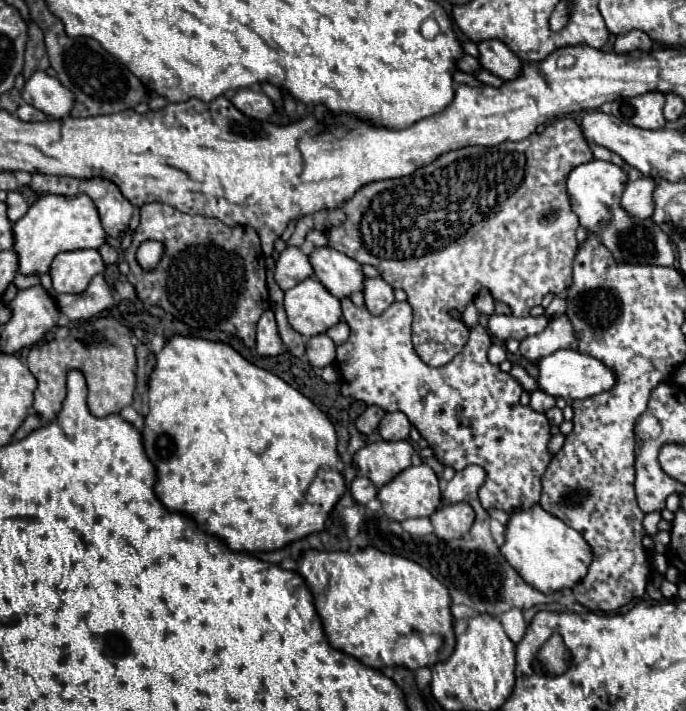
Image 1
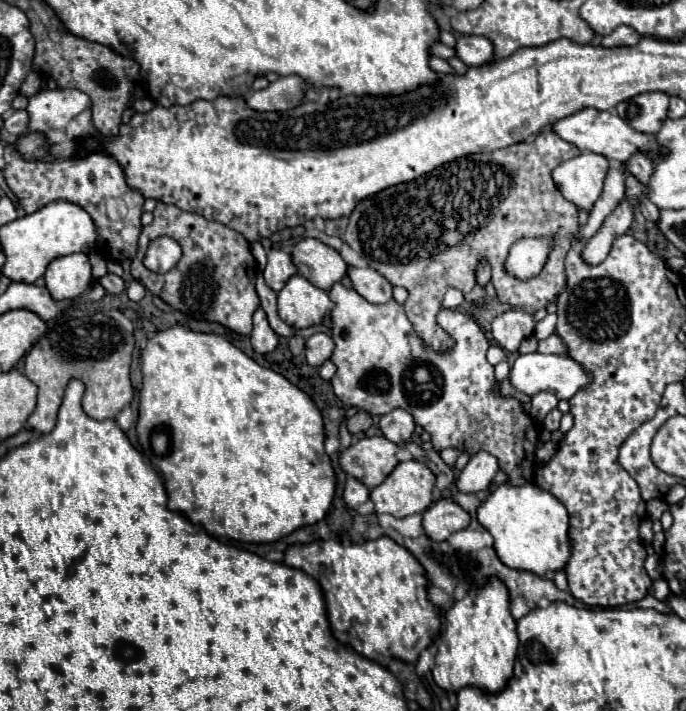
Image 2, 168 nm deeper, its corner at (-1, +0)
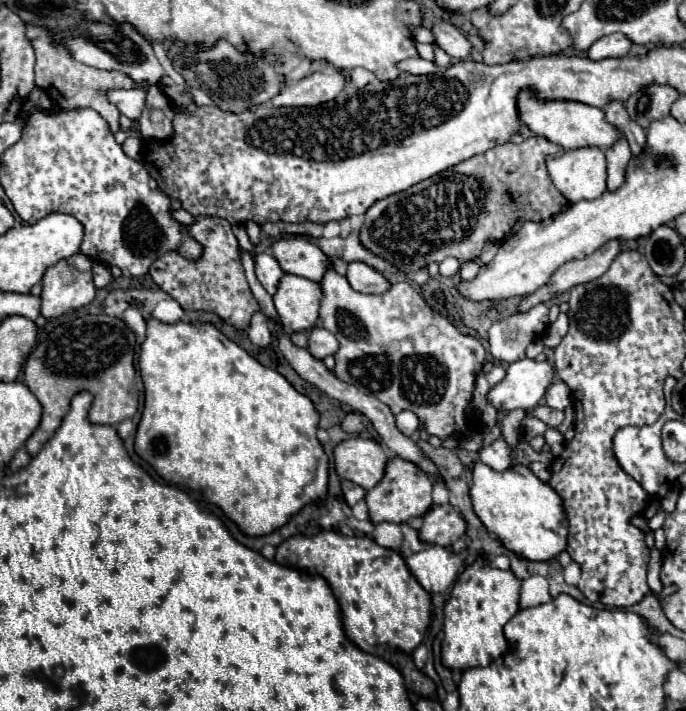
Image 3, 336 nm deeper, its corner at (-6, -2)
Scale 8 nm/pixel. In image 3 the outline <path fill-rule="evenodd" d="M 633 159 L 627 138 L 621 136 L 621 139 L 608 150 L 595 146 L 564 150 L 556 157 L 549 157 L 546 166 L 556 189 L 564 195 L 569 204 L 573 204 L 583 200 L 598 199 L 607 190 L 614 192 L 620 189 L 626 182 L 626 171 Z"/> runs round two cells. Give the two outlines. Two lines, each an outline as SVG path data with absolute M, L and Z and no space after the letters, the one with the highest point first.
M621 136L610 149L605 150L607 161L607 190L614 192L626 182L626 171L633 160L627 138Z
M595 146L581 149L564 150L556 157L549 157L546 161L547 171L556 189L564 198L573 204L583 200L598 199L607 191L607 161L605 150Z

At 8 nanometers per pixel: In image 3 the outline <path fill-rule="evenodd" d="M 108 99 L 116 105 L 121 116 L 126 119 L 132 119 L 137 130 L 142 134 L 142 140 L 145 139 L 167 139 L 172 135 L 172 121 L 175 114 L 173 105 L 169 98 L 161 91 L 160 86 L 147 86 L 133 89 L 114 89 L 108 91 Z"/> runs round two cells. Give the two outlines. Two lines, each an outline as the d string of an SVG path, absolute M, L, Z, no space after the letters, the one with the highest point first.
M147 86L146 90L145 107L135 127L142 134L142 140L167 139L172 135L175 109L160 86Z
M146 87L129 90L114 89L108 91L108 99L116 105L124 119L128 117L135 124L144 110L146 94Z

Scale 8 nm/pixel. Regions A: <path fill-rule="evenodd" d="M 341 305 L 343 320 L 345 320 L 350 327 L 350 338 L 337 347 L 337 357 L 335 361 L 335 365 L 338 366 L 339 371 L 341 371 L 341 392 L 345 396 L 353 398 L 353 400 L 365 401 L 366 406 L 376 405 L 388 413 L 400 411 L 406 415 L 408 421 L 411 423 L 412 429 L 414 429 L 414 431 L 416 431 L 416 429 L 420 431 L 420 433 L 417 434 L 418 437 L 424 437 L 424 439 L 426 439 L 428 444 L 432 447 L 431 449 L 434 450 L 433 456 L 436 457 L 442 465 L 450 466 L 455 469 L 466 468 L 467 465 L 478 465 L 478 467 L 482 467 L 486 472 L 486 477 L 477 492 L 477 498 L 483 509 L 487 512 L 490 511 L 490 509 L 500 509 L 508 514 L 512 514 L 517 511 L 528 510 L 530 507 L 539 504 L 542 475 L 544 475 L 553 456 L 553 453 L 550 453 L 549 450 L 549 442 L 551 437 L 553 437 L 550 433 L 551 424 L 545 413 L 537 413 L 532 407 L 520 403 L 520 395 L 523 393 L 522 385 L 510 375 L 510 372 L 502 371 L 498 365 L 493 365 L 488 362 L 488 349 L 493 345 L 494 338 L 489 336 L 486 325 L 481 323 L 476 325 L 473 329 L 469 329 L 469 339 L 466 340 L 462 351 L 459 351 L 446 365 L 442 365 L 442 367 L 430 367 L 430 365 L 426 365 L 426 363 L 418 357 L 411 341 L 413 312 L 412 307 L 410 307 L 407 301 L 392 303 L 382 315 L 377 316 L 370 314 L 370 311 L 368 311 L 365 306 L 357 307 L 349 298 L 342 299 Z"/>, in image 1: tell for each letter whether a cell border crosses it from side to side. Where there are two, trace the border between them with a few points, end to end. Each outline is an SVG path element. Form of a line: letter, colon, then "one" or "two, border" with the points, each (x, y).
A: one

